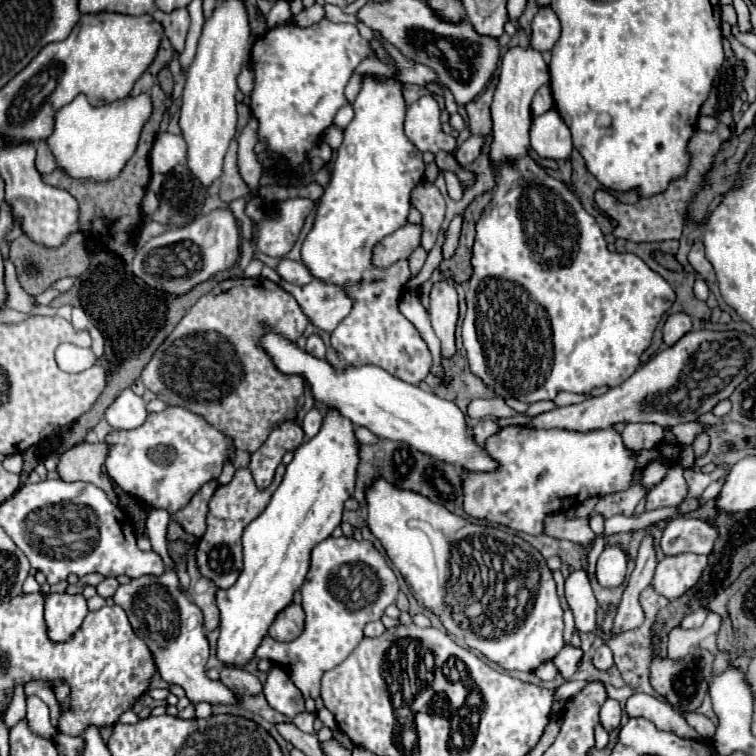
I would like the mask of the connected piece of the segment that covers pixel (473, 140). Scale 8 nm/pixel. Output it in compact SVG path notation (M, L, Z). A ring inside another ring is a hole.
M470 136L462 146L458 146L458 164L468 166L470 162L474 162L480 156L480 150L484 146L484 138L482 136Z

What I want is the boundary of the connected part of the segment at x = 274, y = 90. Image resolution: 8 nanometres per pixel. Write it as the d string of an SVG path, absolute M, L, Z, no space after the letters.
M326 18L310 28L282 24L258 38L250 52L254 72L250 108L258 120L258 140L266 144L266 150L282 156L288 166L298 168L332 124L338 108L348 104L344 86L352 70L368 54L372 50L354 24L334 24Z

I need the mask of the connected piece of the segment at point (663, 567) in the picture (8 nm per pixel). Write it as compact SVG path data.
M698 554L670 556L658 562L652 578L652 588L668 600L684 596L700 578L708 558Z

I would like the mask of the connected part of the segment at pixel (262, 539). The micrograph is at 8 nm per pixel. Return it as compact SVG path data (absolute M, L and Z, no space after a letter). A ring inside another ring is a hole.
M328 410L320 432L296 448L294 460L286 466L286 474L278 490L274 492L266 510L252 520L242 536L244 546L244 568L236 584L228 590L218 590L216 602L220 610L220 638L218 638L218 660L228 666L244 664L254 658L254 650L260 640L266 636L268 626L274 622L276 614L284 610L290 602L294 592L302 586L308 566L310 566L310 552L316 544L330 538L332 530L340 524L344 502L354 492L356 480L356 466L358 466L358 448L354 438L354 426L350 420L340 416L334 410Z

